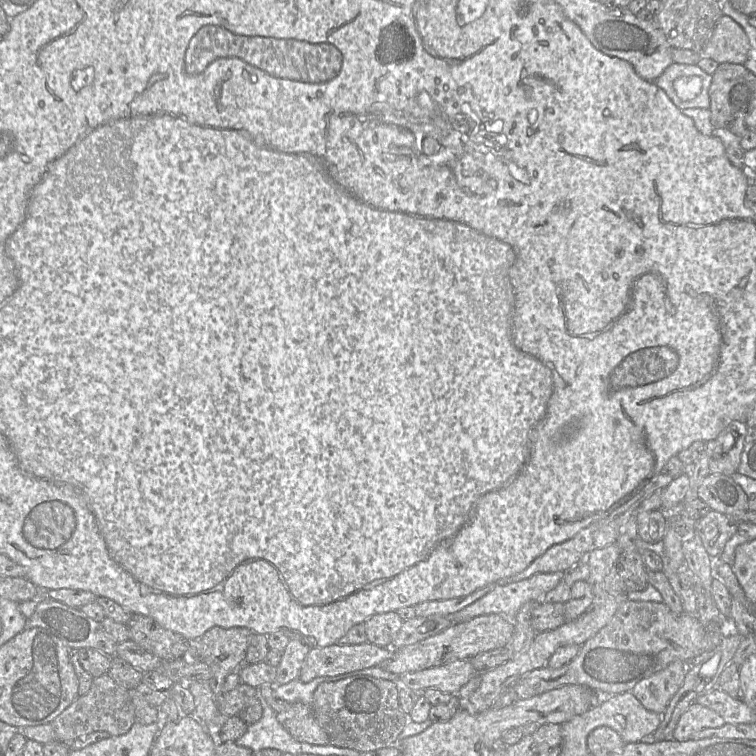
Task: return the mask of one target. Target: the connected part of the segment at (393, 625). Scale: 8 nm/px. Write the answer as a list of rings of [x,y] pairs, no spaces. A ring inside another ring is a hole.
[[[395,611],[371,616],[363,623],[367,641],[381,647],[392,647],[403,621]]]

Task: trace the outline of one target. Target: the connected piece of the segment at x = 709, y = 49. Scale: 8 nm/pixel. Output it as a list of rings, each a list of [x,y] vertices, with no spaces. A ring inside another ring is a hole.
[[[722,15],[715,24],[710,40],[699,54],[718,64],[744,65],[749,50],[749,39],[743,28],[730,17]]]

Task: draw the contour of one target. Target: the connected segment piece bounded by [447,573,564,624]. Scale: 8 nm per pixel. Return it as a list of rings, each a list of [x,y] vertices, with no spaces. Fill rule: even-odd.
[[[538,573],[518,582],[497,586],[479,600],[447,616],[453,624],[488,614],[500,614],[515,621],[524,604],[543,601],[543,597],[554,589],[563,577],[564,573]]]

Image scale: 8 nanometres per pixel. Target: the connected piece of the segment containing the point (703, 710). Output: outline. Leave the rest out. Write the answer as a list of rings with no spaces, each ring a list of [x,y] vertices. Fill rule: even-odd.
[[[693,702],[680,717],[672,738],[676,741],[687,741],[694,739],[697,731],[719,728],[725,723],[723,717],[714,710]]]

